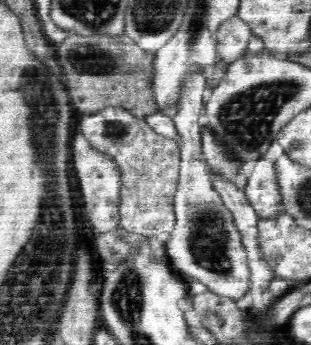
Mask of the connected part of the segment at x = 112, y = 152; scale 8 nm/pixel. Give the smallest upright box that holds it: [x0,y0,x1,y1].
[81,106,180,237]

